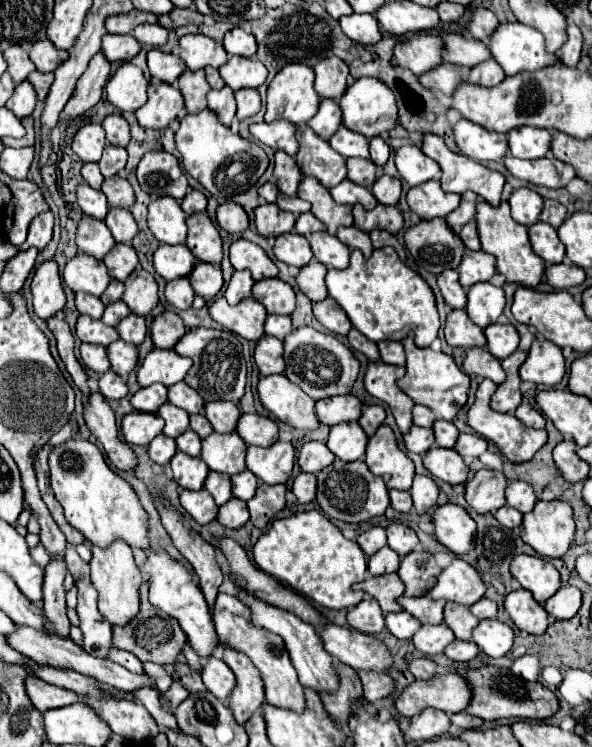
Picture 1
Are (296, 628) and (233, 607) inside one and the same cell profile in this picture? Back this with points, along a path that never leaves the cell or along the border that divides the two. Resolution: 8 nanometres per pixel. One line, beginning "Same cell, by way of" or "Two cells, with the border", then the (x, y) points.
Two cells, with the border (220, 593), (238, 596), (249, 606), (255, 624), (281, 635), (291, 662), (297, 671), (299, 682), (304, 687)

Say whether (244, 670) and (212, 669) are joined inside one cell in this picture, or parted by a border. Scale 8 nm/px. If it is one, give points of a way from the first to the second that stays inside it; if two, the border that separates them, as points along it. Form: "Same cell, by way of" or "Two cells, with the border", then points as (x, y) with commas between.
Two cells, with the border (223, 659), (223, 662), (231, 668), (236, 678), (235, 687), (229, 696)

